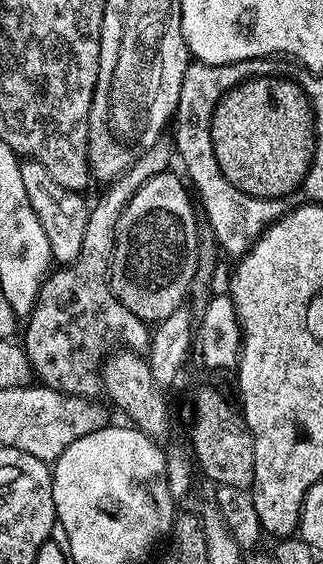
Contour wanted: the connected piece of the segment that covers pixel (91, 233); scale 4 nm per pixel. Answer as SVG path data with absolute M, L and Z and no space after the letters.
M138 166L128 178L122 178L122 182L118 182L118 186L114 186L114 190L106 190L96 205L94 203L91 205L85 226L85 237L82 238L81 252L76 260L57 267L56 273L53 271L51 274L45 275L44 283L40 285L40 292L36 295L36 304L32 308L32 315L26 320L28 329L24 332L22 347L28 355L28 362L35 379L37 376L40 379L37 381L43 387L51 388L56 384L54 390L63 392L65 388L68 388L66 394L84 396L87 393L87 388L92 384L91 376L95 377L101 371L106 357L117 346L123 346L125 349L139 354L149 351L149 325L137 318L130 310L126 310L126 306L122 306L122 302L118 302L118 298L112 293L110 283L110 261L112 259L110 224L116 224L114 216L120 216L118 208L123 208L120 202L126 202L126 196L134 195L134 186L138 186L138 180L144 174L161 175L156 168L140 168Z

